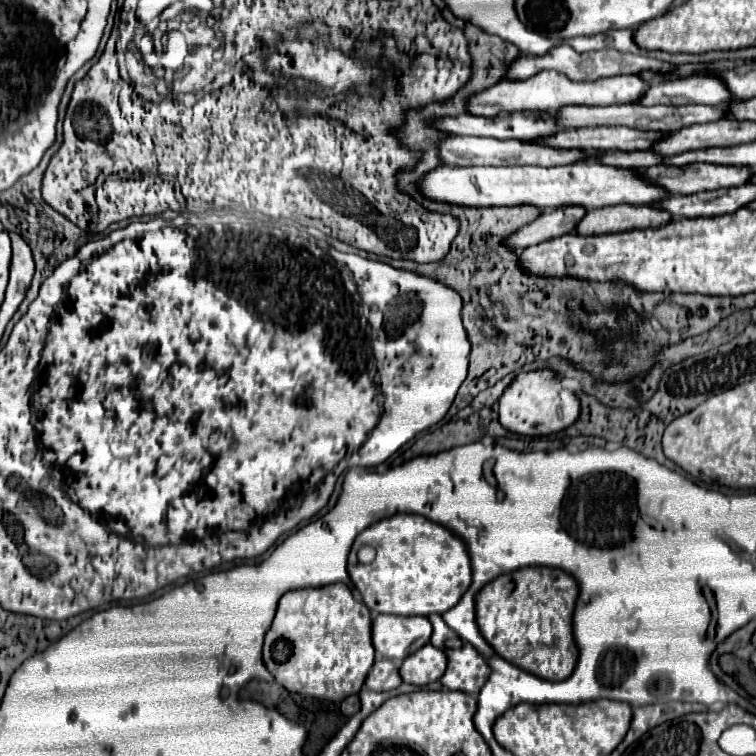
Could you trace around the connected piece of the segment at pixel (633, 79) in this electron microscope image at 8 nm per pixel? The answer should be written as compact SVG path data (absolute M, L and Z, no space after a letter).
M542 72L526 80L502 80L498 86L484 90L468 100L468 112L478 116L494 116L504 110L560 110L568 104L622 104L638 102L644 96L648 84L638 76L618 76L618 78L600 78L598 82L572 82L558 72Z

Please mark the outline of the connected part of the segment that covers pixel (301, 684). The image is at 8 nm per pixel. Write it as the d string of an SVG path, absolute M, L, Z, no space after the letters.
M346 584L290 590L278 602L278 612L274 616L274 622L266 632L262 656L268 672L288 692L298 692L328 702L340 702L346 696L360 692L368 676L368 670L374 664L370 610L352 596Z

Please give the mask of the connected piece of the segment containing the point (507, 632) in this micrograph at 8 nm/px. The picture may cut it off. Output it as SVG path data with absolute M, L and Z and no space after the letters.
M528 566L498 576L476 598L476 622L484 640L510 664L544 680L566 680L576 668L578 646L572 634L572 614L578 600L576 580L548 566Z

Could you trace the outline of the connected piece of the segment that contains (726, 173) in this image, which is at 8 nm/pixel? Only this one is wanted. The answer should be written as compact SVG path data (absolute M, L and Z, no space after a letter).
M686 164L686 166L652 166L646 168L650 178L658 178L666 190L674 190L674 194L696 194L704 190L718 190L718 188L732 188L750 182L752 168L748 166L718 166L718 164Z

